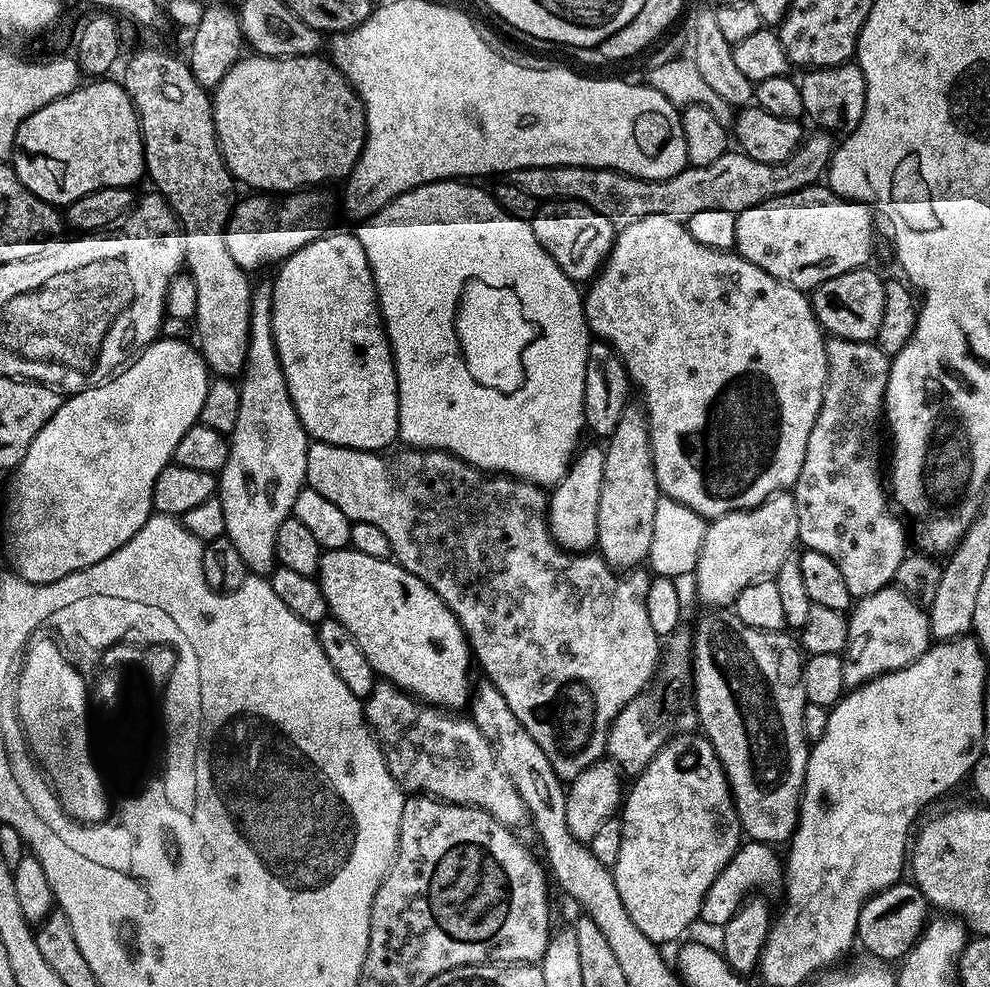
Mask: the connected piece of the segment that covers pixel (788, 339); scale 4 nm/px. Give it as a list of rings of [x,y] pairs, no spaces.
[[[650,214],[643,216],[637,220],[629,220],[617,231],[616,241],[612,243],[612,251],[609,252],[607,260],[604,261],[598,275],[591,281],[592,289],[586,292],[584,296],[584,318],[588,321],[589,329],[593,333],[596,332],[601,341],[605,344],[612,345],[612,349],[620,356],[620,361],[624,364],[624,369],[628,372],[629,381],[640,391],[642,407],[648,418],[648,433],[650,434],[650,442],[652,443],[652,465],[656,471],[656,481],[660,487],[661,493],[669,500],[677,500],[686,506],[690,506],[690,510],[694,510],[699,516],[705,518],[715,518],[725,516],[731,512],[738,510],[746,510],[758,506],[762,501],[768,500],[777,492],[795,489],[796,479],[802,470],[802,462],[806,458],[806,442],[810,438],[810,430],[814,426],[814,422],[820,413],[820,407],[824,401],[824,388],[828,384],[828,355],[824,349],[826,340],[822,335],[822,329],[818,321],[816,321],[816,313],[814,305],[807,295],[801,289],[790,286],[786,282],[782,282],[778,278],[774,278],[770,274],[766,274],[766,270],[762,270],[758,266],[754,266],[749,260],[744,260],[735,251],[729,250],[719,252],[713,248],[702,246],[688,232],[687,227],[681,221],[676,220],[673,216],[663,216],[662,214]]]

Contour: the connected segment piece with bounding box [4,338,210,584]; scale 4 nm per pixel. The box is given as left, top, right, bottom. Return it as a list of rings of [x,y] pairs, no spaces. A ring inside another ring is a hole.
[[[157,338],[143,349],[133,359],[132,363],[115,376],[104,381],[103,384],[92,384],[90,388],[82,390],[81,393],[67,397],[61,403],[60,409],[44,423],[42,430],[30,442],[22,462],[15,469],[16,477],[8,488],[8,505],[4,508],[4,552],[12,563],[11,571],[19,576],[21,580],[31,584],[49,584],[58,582],[58,578],[66,578],[66,574],[74,574],[86,566],[94,566],[94,562],[102,562],[114,550],[118,550],[123,544],[130,542],[138,530],[153,515],[152,495],[154,494],[154,482],[162,470],[173,463],[178,442],[192,429],[200,420],[200,411],[206,402],[206,394],[210,383],[210,369],[204,363],[203,356],[195,347],[183,344],[180,340],[164,340]]]

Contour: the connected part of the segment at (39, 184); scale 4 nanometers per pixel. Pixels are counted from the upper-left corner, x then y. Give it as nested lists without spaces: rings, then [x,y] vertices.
[[[96,78],[88,85],[77,87],[76,91],[58,98],[54,102],[50,102],[46,106],[42,106],[42,110],[38,110],[34,114],[30,114],[30,118],[26,118],[18,126],[18,134],[14,138],[14,146],[12,147],[12,159],[10,161],[12,168],[16,172],[16,177],[22,182],[22,186],[26,190],[30,190],[30,194],[34,194],[42,201],[43,204],[51,204],[53,206],[67,206],[78,202],[78,198],[82,198],[91,192],[97,192],[103,188],[132,188],[139,182],[140,176],[145,175],[144,167],[144,143],[142,142],[142,134],[140,133],[140,119],[136,113],[136,107],[132,104],[132,99],[128,97],[128,92],[124,89],[123,83],[112,81],[112,78]]]

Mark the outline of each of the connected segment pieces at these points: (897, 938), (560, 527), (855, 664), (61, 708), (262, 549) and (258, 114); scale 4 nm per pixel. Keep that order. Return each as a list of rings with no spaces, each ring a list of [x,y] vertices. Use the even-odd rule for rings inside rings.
[[[897,882],[871,896],[858,914],[856,934],[859,947],[869,952],[869,957],[880,962],[899,962],[916,945],[930,919],[930,905],[911,882]],[[929,912],[929,913],[928,913]],[[877,956],[877,957],[876,957]]]
[[[586,448],[573,459],[560,483],[551,489],[548,501],[548,526],[552,530],[552,537],[560,547],[570,552],[588,552],[597,547],[598,502],[602,498],[604,452]]]
[[[889,586],[859,597],[848,616],[848,641],[842,653],[842,674],[849,689],[858,688],[876,676],[904,668],[933,643],[927,611],[915,604],[901,588]]]
[[[41,642],[33,647],[21,679],[15,712],[21,715],[24,735],[55,777],[67,808],[83,820],[101,823],[100,804],[107,805],[109,799],[84,744],[83,684],[52,644]]]
[[[260,302],[253,303],[252,317],[250,318],[250,330],[248,331],[248,357],[244,360],[244,371],[238,380],[240,390],[240,405],[238,406],[238,418],[236,424],[232,427],[230,433],[230,443],[228,445],[228,457],[224,463],[224,467],[218,473],[218,498],[222,502],[222,510],[226,513],[226,530],[224,535],[228,537],[230,542],[234,542],[234,547],[238,550],[238,554],[242,554],[242,562],[246,562],[249,573],[255,574],[257,577],[264,578],[271,573],[272,569],[277,567],[276,562],[276,539],[278,538],[278,526],[282,526],[282,522],[288,519],[292,514],[294,506],[294,498],[298,498],[301,488],[306,484],[306,454],[308,453],[308,445],[310,437],[308,431],[302,426],[302,422],[298,418],[298,414],[294,410],[294,402],[288,393],[286,386],[286,378],[284,371],[280,365],[278,358],[278,350],[274,342],[274,334],[272,333],[272,305],[271,303]]]
[[[245,55],[222,78],[211,97],[212,121],[224,164],[232,173],[233,181],[240,183],[241,180],[252,187],[249,189],[264,194],[291,194],[309,186],[320,186],[316,184],[327,180],[343,181],[352,173],[364,149],[364,136],[368,131],[362,102],[346,77],[323,55],[290,58]]]

